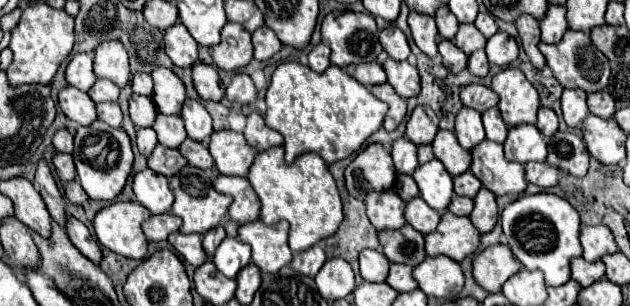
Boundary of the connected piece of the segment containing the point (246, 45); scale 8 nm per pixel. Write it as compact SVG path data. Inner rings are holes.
M226 23L222 27L222 41L210 49L212 59L220 69L238 71L252 59L250 33L238 23Z

